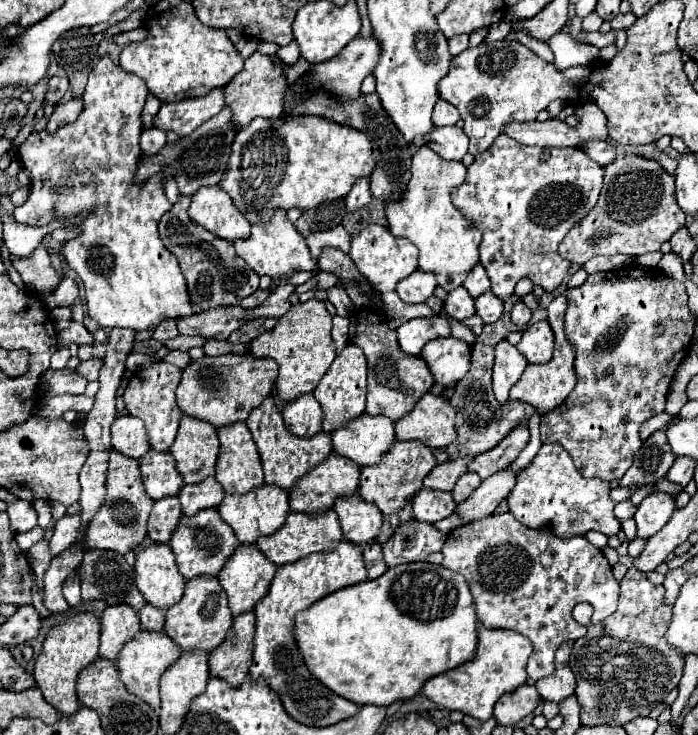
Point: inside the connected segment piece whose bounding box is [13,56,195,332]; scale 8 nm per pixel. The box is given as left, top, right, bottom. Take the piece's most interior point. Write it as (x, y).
(131, 281)

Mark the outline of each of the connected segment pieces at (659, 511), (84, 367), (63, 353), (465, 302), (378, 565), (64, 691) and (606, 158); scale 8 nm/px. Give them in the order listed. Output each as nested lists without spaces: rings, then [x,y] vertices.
[[[657,492],[657,494],[651,494],[647,496],[637,512],[635,512],[635,522],[637,522],[637,538],[651,538],[653,534],[657,534],[665,522],[671,518],[675,510],[675,502],[671,498],[671,494],[665,494],[665,492]]]
[[[91,358],[87,362],[81,362],[81,366],[77,368],[77,372],[87,378],[87,380],[97,380],[99,378],[99,370],[103,366],[103,360],[101,358]]]
[[[59,348],[53,353],[53,356],[51,357],[50,368],[53,370],[64,369],[70,358],[71,354],[68,348]]]
[[[459,286],[459,288],[449,292],[445,306],[443,306],[443,314],[447,314],[453,320],[465,320],[465,318],[475,314],[473,302],[475,300],[469,296],[469,292],[463,286]]]
[[[377,542],[363,546],[363,562],[365,562],[365,568],[367,568],[369,580],[379,578],[387,570],[387,564],[385,564],[383,552],[381,552],[381,546]]]
[[[75,614],[67,616],[59,626],[51,630],[51,636],[45,640],[41,654],[35,662],[35,684],[43,692],[43,698],[57,708],[63,716],[75,714],[79,710],[77,694],[75,694],[75,682],[83,668],[87,668],[95,658],[99,656],[99,634],[101,624],[95,614]]]
[[[603,140],[603,142],[583,142],[583,146],[579,146],[579,148],[583,152],[587,152],[589,158],[599,162],[601,166],[611,164],[615,160],[615,146],[607,140]]]

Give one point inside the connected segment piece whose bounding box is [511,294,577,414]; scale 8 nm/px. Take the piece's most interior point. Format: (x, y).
(544, 386)

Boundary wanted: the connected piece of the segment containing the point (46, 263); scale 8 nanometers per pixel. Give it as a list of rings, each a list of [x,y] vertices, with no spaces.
[[[45,246],[35,248],[31,252],[31,256],[27,256],[27,258],[11,256],[11,262],[17,268],[17,272],[21,274],[23,282],[31,284],[37,294],[49,294],[61,282],[61,278],[57,276],[57,272],[51,266],[51,260],[49,260]]]

